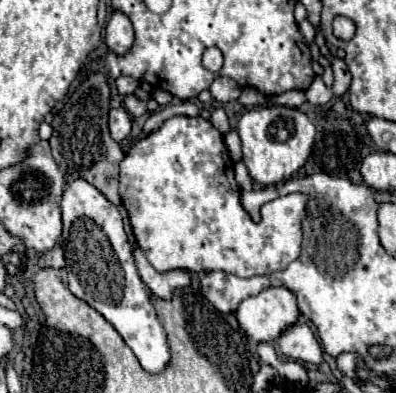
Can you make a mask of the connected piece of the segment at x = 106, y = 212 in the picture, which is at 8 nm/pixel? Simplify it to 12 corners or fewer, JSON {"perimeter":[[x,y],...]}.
{"perimeter":[[84,179],[60,207],[70,291],[146,371],[170,361],[118,207]]}

